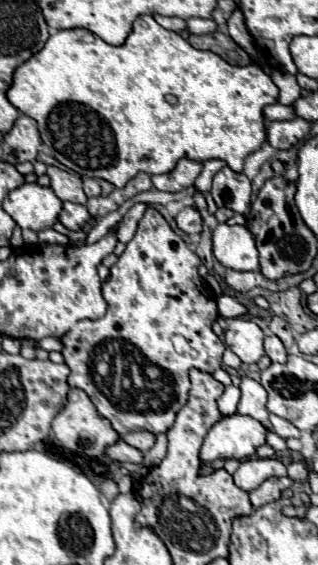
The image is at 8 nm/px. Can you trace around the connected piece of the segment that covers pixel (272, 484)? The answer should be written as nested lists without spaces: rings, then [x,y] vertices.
[[[281,477],[281,479],[267,479],[261,487],[257,487],[255,491],[249,493],[249,499],[251,499],[251,505],[253,509],[259,509],[261,505],[265,503],[271,503],[271,501],[277,501],[281,497],[281,493],[285,489],[289,489],[293,485],[293,481],[289,477]]]

